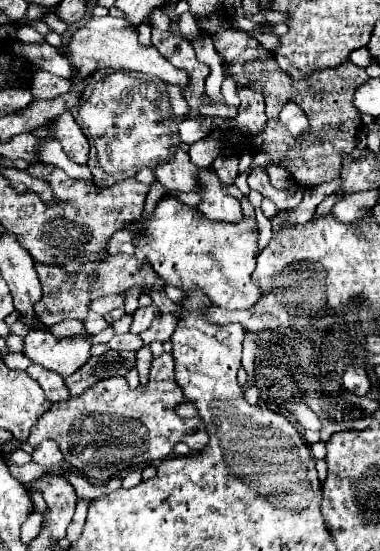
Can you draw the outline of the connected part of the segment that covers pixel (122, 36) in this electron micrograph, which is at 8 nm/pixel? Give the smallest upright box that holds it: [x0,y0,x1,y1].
[65,17,187,87]

